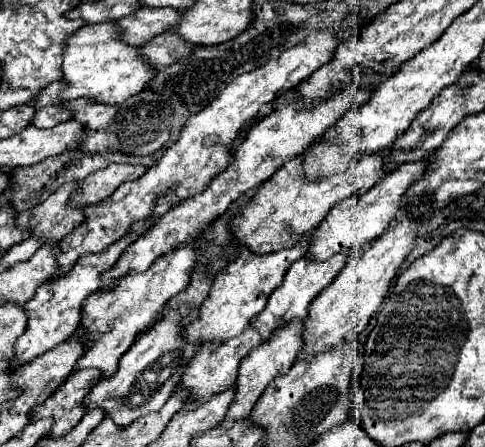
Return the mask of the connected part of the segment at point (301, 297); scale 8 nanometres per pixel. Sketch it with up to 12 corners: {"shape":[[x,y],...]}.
{"shape":[[325,261],[289,267],[281,287],[253,319],[263,339],[291,319],[305,319],[311,301],[349,261]]}

